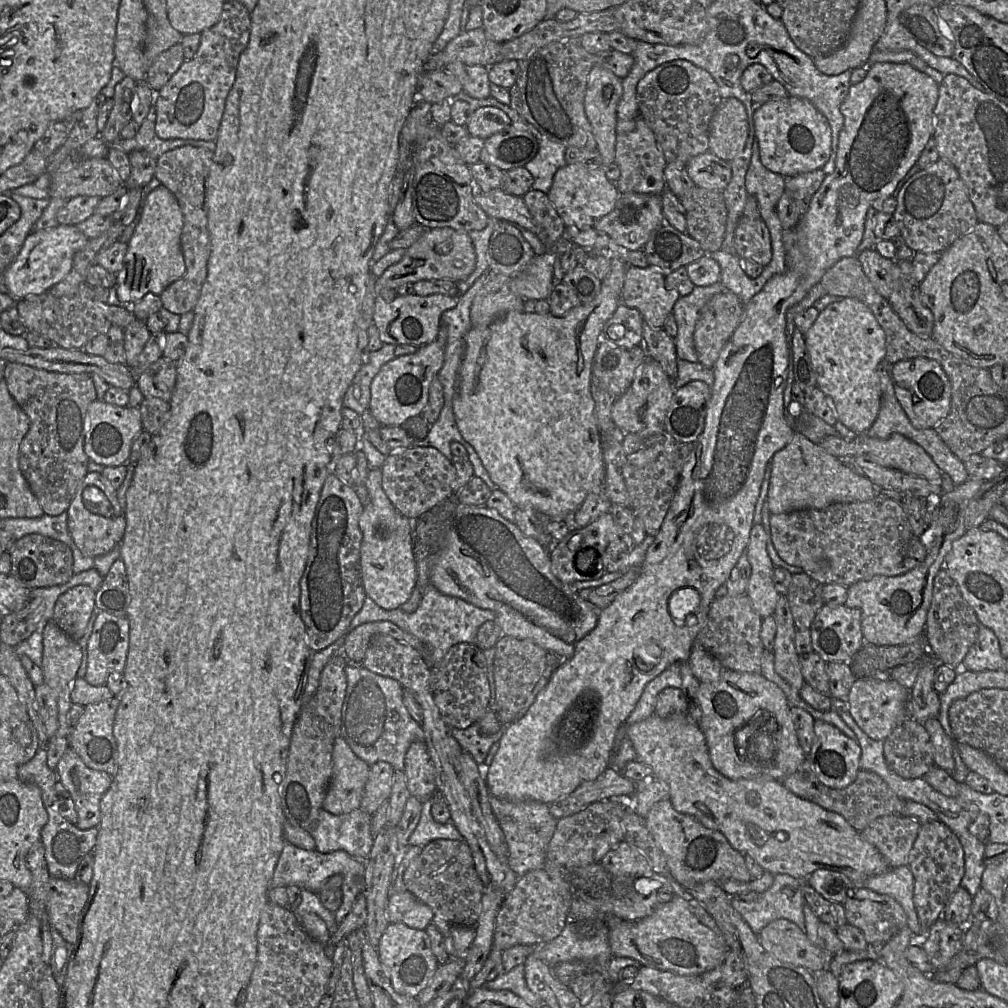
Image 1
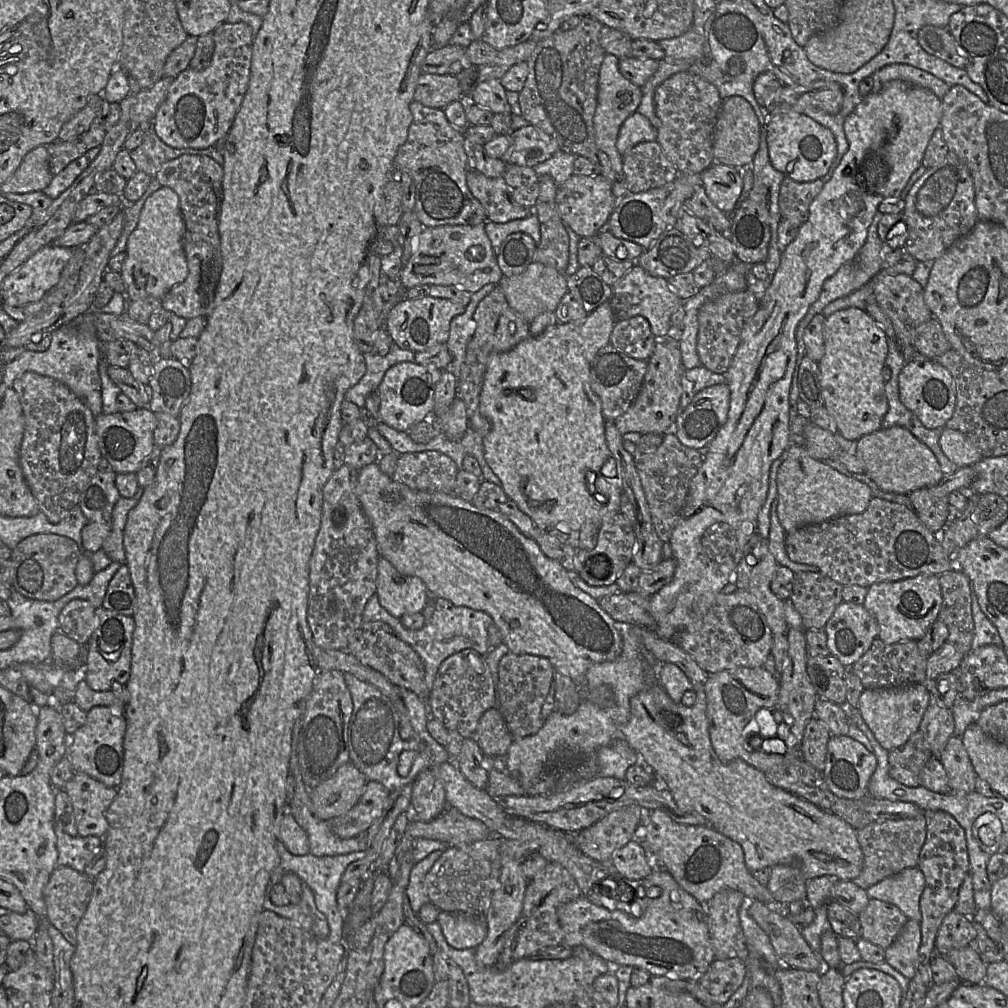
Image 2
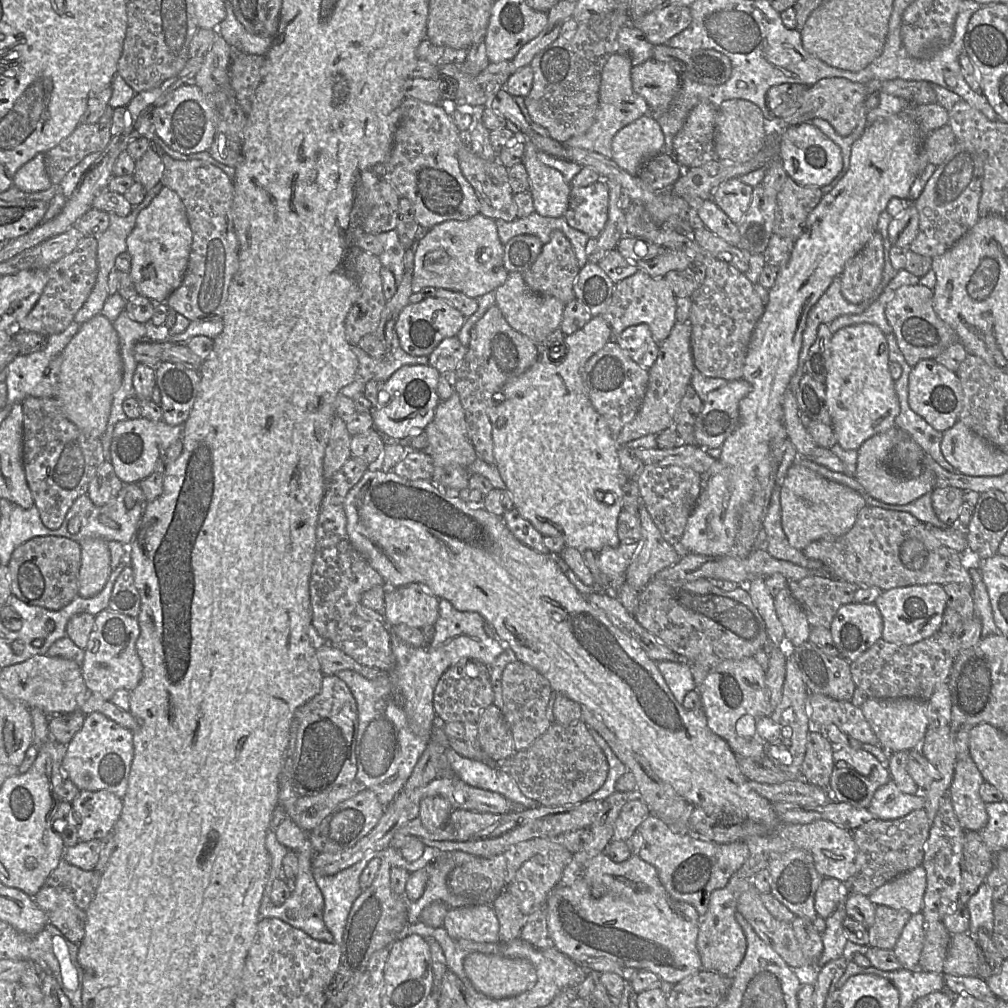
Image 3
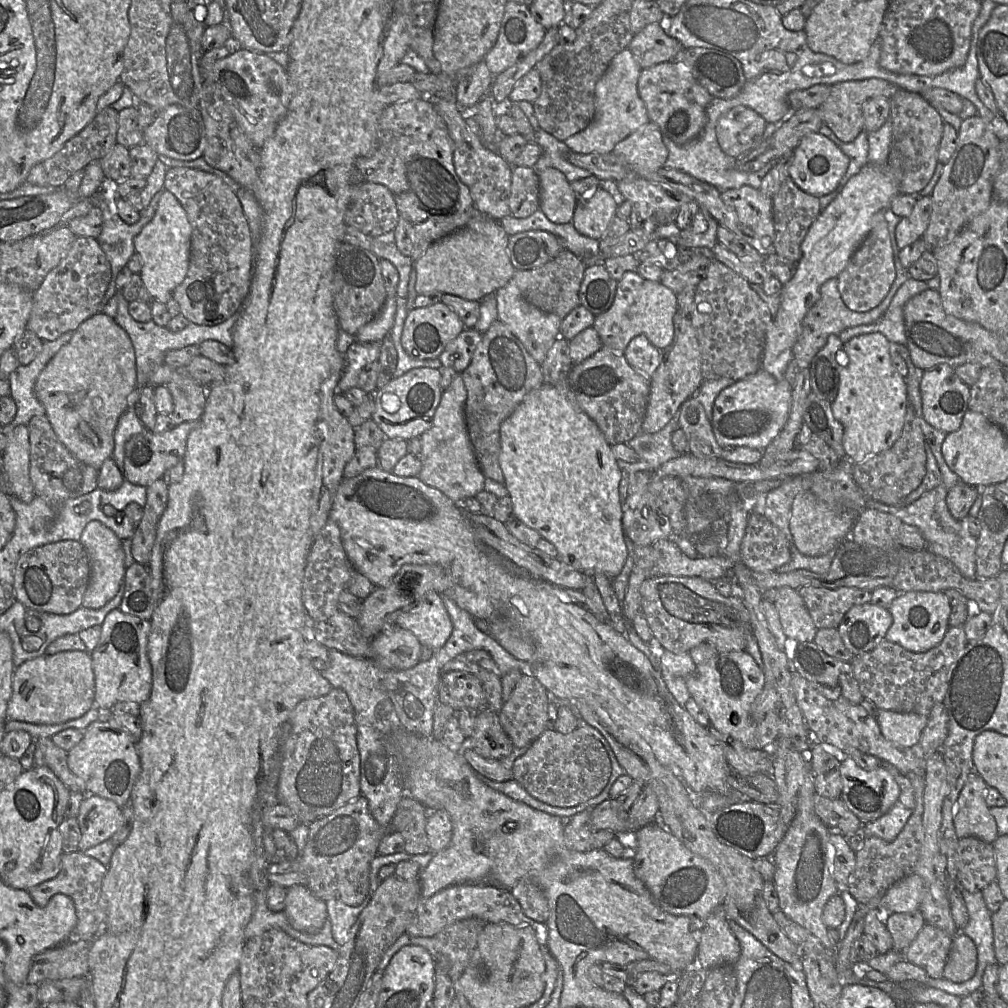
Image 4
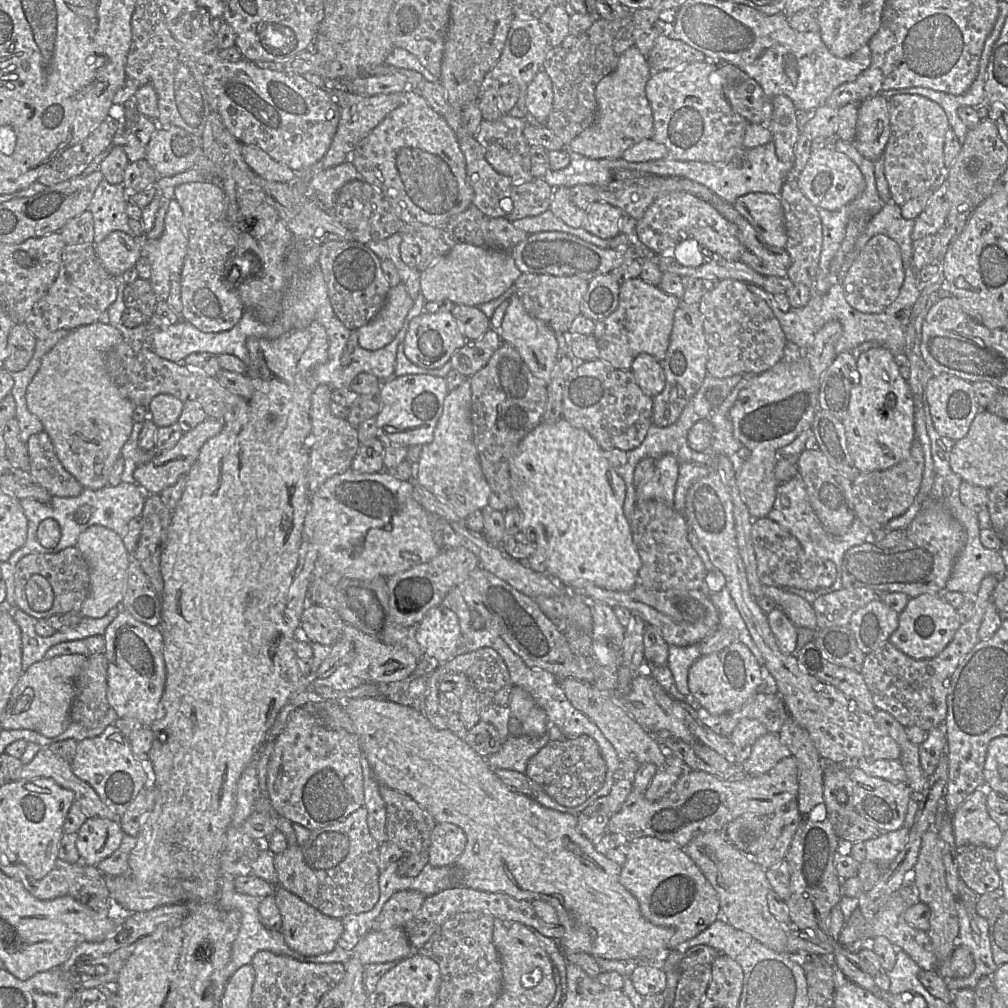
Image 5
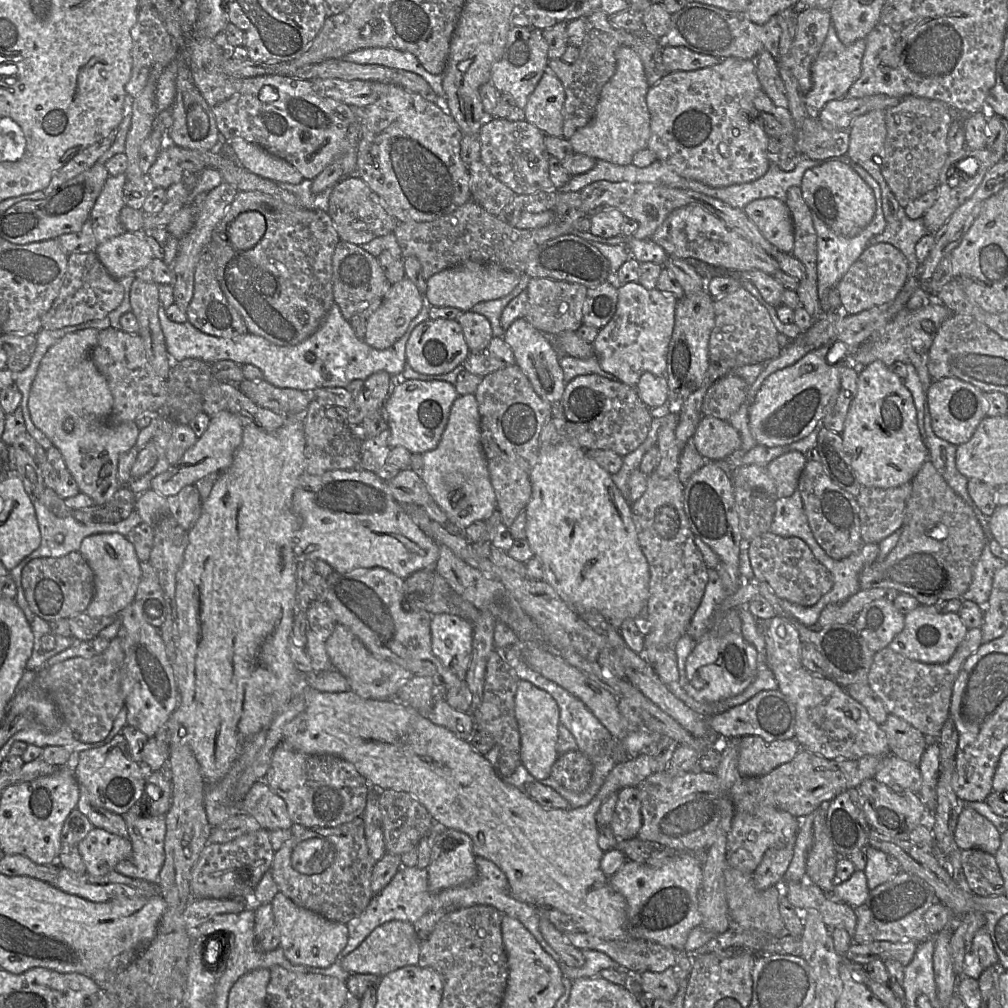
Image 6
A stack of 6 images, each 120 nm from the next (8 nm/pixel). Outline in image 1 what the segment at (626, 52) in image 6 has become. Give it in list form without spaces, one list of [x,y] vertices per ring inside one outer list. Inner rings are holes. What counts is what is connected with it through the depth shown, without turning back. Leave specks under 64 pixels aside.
[[[595,65],[588,76],[584,106],[602,156],[602,165],[615,162],[617,107],[623,94],[622,79],[602,65]]]

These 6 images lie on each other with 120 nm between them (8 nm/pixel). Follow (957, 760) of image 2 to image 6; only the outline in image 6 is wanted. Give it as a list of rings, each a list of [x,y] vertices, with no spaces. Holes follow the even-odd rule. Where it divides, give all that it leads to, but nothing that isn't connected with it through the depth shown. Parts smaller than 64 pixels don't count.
[[[963,806],[957,820],[955,842],[960,850],[976,848],[995,856],[1000,847],[1001,833],[986,817]]]

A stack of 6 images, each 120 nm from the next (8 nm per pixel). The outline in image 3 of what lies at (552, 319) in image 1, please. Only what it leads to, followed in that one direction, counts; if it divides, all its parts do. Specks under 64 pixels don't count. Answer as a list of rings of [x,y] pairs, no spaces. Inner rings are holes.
[[[602,315],[593,316],[592,319],[581,329],[566,335],[566,355],[556,361],[555,350],[546,348],[544,345],[537,345],[540,356],[537,361],[522,375],[510,380],[500,391],[499,401],[489,408],[488,415],[492,424],[493,453],[495,465],[506,489],[510,492],[514,508],[518,510],[523,518],[528,520],[543,536],[561,537],[567,547],[573,547],[580,552],[590,549],[595,552],[601,551],[604,547],[617,547],[620,543],[617,524],[618,517],[623,510],[623,485],[621,480],[621,468],[618,455],[618,444],[616,438],[611,434],[609,427],[601,414],[593,407],[587,392],[583,378],[583,370],[586,362],[604,345],[612,339],[612,330],[609,323]]]

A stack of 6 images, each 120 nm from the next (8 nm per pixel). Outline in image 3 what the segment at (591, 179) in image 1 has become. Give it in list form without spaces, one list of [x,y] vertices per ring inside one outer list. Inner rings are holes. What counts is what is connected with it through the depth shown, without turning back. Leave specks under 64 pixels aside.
[[[605,180],[585,187],[571,187],[569,205],[564,214],[568,224],[594,238],[608,221],[609,190]]]

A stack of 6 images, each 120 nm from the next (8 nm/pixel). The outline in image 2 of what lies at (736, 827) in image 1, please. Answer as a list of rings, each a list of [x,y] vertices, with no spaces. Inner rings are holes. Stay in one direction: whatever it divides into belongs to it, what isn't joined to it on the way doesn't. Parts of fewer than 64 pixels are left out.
[[[647,664],[647,686],[631,698],[630,718],[620,727],[618,735],[628,742],[641,762],[654,772],[655,779],[671,792],[679,809],[702,815],[710,827],[738,842],[744,851],[746,867],[752,873],[777,864],[797,864],[806,879],[832,876],[835,879],[854,880],[858,877],[863,869],[864,857],[857,830],[843,818],[772,785],[762,771],[740,758],[722,763],[709,736],[704,688],[695,692],[697,699],[693,706],[675,703],[659,683],[657,664]]]

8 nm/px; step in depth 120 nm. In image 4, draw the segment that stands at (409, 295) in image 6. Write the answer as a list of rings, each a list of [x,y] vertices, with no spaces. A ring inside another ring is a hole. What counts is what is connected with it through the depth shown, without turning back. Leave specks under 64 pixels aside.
[[[387,296],[383,308],[372,321],[359,329],[355,340],[360,343],[381,342],[390,334],[395,322],[397,297]]]

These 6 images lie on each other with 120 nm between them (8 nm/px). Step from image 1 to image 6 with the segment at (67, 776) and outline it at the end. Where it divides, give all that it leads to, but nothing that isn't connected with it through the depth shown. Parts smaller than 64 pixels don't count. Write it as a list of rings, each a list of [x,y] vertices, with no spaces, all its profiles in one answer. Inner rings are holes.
[[[95,827],[78,844],[78,848],[86,866],[86,873],[92,876],[104,876],[115,871],[119,862],[132,855],[129,839]]]

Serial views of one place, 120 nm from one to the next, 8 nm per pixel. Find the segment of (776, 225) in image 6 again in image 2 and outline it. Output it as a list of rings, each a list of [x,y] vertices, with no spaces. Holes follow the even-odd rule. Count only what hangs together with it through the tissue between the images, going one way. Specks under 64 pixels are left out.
[[[715,161],[701,173],[701,179],[713,204],[726,214],[732,214],[738,206],[743,188],[743,181],[737,169]]]

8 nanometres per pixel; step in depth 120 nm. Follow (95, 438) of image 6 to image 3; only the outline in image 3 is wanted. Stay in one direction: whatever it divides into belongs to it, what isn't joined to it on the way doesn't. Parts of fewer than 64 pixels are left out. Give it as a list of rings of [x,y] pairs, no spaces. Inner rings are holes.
[[[101,313],[82,323],[64,350],[49,365],[65,416],[86,436],[101,439],[106,431],[113,396],[123,378],[119,336],[113,323]]]

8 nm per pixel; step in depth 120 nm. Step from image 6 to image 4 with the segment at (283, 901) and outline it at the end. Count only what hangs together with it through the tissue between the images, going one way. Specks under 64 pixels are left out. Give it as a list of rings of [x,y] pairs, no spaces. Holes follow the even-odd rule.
[[[303,884],[287,889],[284,912],[294,929],[310,934],[317,933],[328,919],[325,902]]]

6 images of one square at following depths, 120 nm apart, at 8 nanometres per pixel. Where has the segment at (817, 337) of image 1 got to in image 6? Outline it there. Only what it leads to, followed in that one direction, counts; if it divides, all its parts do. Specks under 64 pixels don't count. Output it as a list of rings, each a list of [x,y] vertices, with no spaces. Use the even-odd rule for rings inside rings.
[[[876,360],[859,373],[857,393],[850,404],[841,433],[843,449],[849,456],[856,478],[862,487],[894,488],[911,482],[924,462],[928,449],[923,442],[917,424],[914,401],[909,390],[896,374],[882,361]]]

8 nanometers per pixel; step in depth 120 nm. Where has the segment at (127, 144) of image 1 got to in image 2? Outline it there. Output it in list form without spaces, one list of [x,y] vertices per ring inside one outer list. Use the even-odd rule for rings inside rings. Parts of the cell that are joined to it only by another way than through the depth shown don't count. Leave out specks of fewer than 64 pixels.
[[[153,122],[148,132],[144,134],[142,144],[129,153],[137,170],[145,172],[152,178],[156,178],[157,172],[165,162],[183,154],[191,154],[187,153],[187,148],[173,148],[165,144],[156,134]]]

